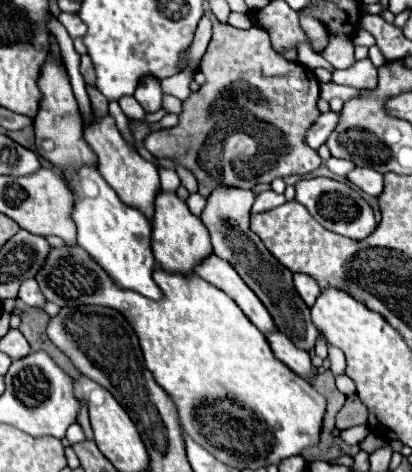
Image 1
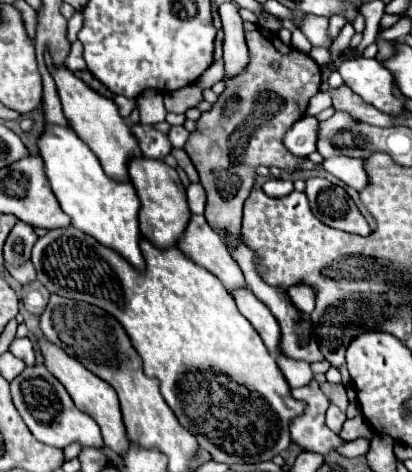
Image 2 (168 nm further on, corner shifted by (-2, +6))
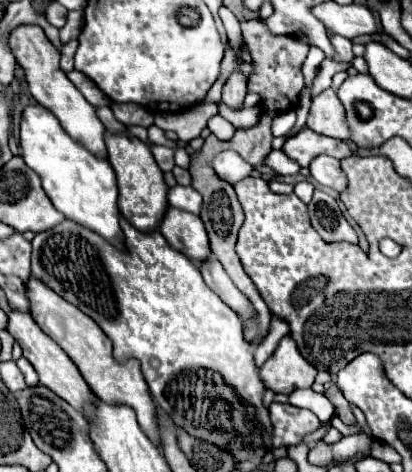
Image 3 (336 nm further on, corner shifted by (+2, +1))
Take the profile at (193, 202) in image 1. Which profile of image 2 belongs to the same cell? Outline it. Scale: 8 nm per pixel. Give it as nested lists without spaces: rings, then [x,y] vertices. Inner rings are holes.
[[[199,182],[187,186],[187,204],[193,214],[203,214],[205,210],[205,190]]]

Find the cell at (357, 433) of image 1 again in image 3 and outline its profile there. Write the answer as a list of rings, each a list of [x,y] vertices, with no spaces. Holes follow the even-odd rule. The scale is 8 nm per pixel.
[[[271,403],[269,407],[273,419],[273,447],[297,445],[305,435],[311,435],[319,427],[317,415],[309,409],[295,407],[291,403]]]

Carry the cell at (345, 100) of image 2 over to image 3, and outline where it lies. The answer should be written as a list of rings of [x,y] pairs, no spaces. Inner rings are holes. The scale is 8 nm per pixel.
[[[325,89],[321,95],[311,99],[307,127],[313,131],[319,131],[321,135],[329,135],[329,137],[345,139],[345,141],[351,139],[345,107],[341,105],[335,89]]]

